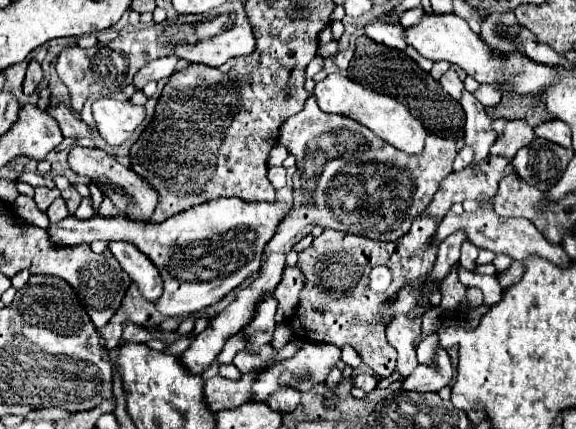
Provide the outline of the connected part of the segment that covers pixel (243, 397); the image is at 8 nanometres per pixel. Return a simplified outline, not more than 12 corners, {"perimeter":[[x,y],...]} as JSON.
{"perimeter":[[257,372],[237,382],[215,376],[205,382],[213,412],[249,402]]}

